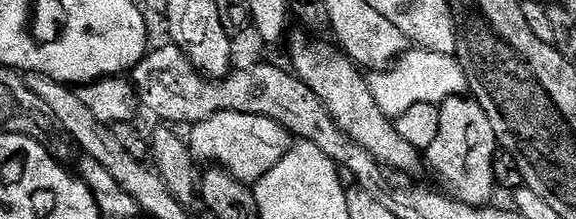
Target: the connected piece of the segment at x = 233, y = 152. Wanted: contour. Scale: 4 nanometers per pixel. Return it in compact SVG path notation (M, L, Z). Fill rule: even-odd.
M229 110L218 112L206 120L195 123L191 130L192 135L187 135L186 141L197 163L211 164L230 172L230 176L234 176L240 182L249 184L261 182L290 149L288 129L272 118L257 114Z

